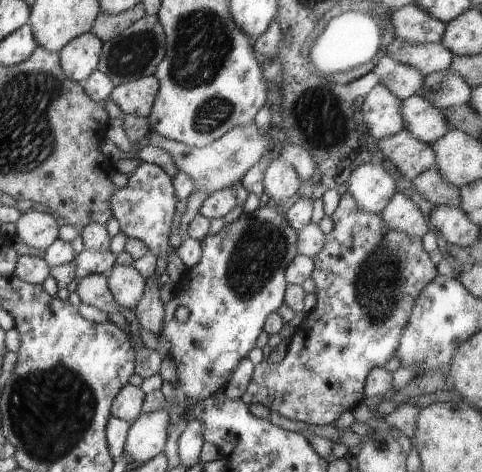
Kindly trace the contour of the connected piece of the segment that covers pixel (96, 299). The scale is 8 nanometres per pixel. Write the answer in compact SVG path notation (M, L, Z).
M90 274L83 277L79 282L77 289L81 302L86 305L94 305L104 311L104 313L112 313L113 311L119 310L128 322L132 325L136 325L137 315L133 309L124 309L114 299L112 292L108 285L108 276L104 274Z

